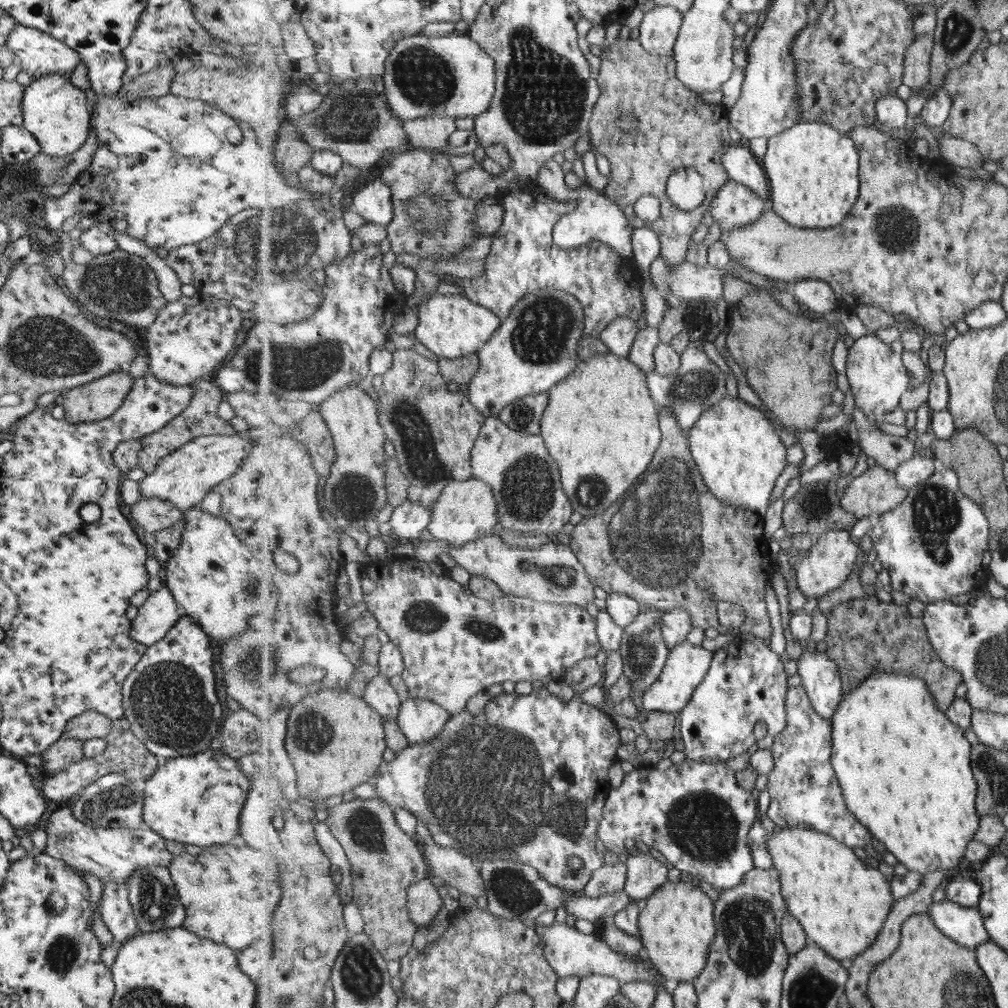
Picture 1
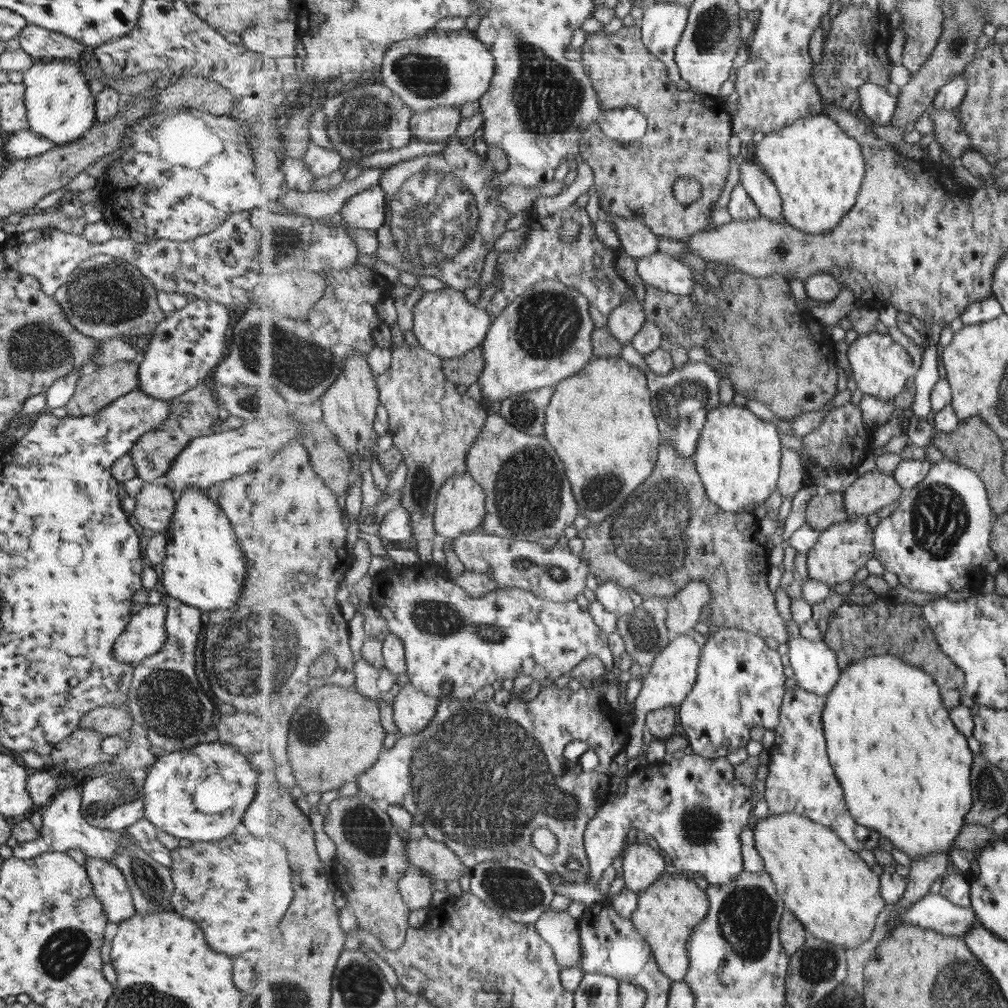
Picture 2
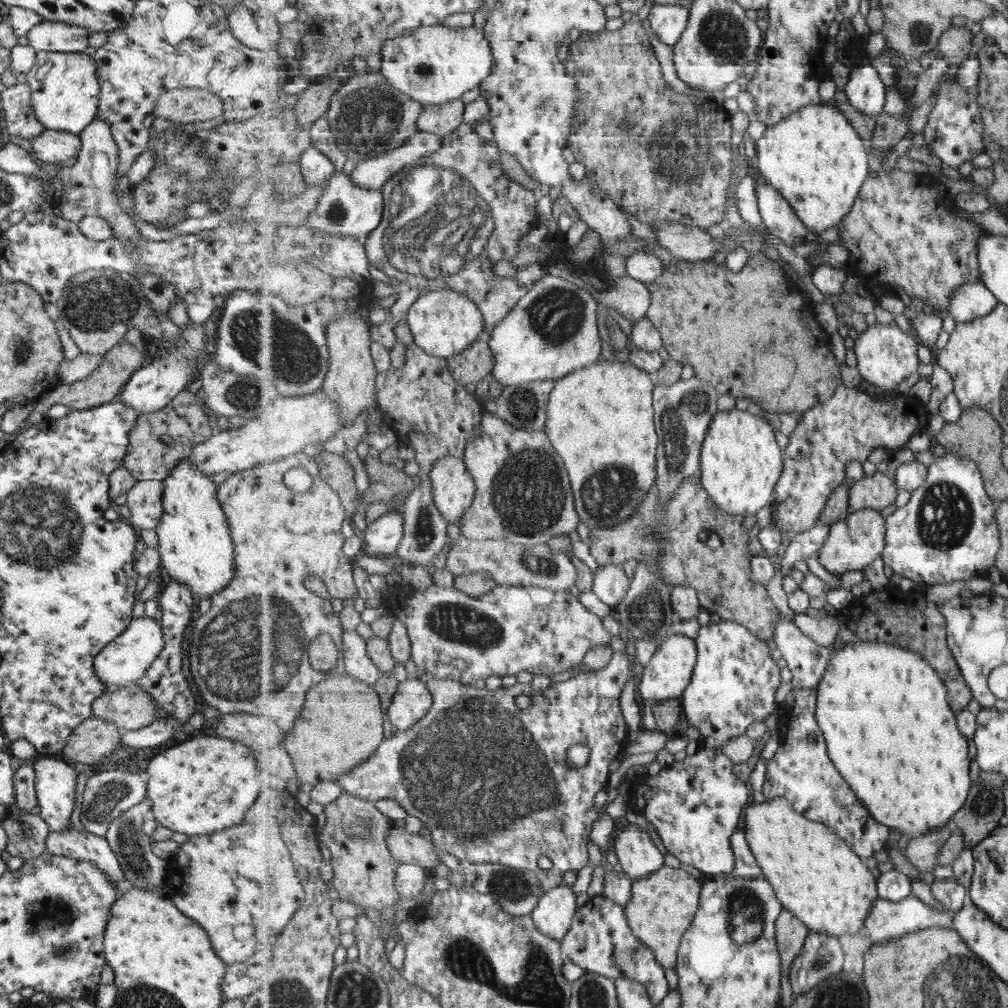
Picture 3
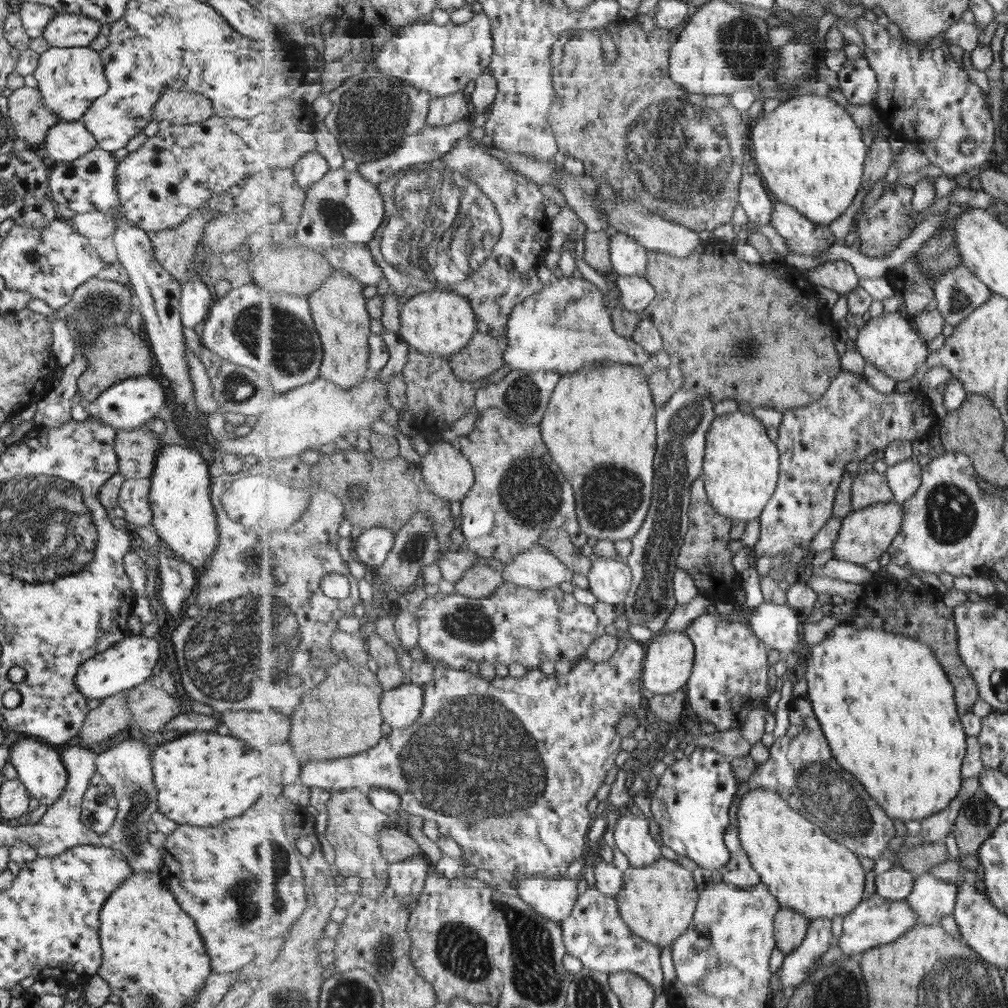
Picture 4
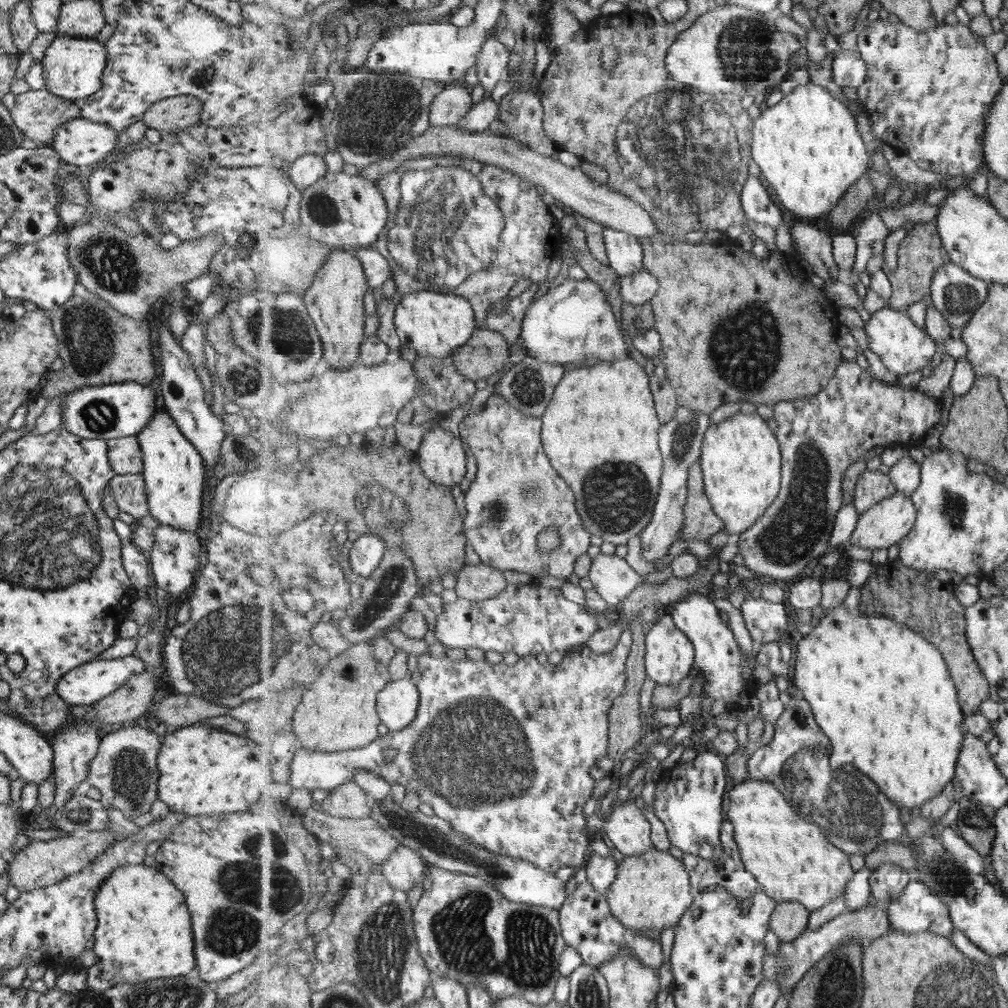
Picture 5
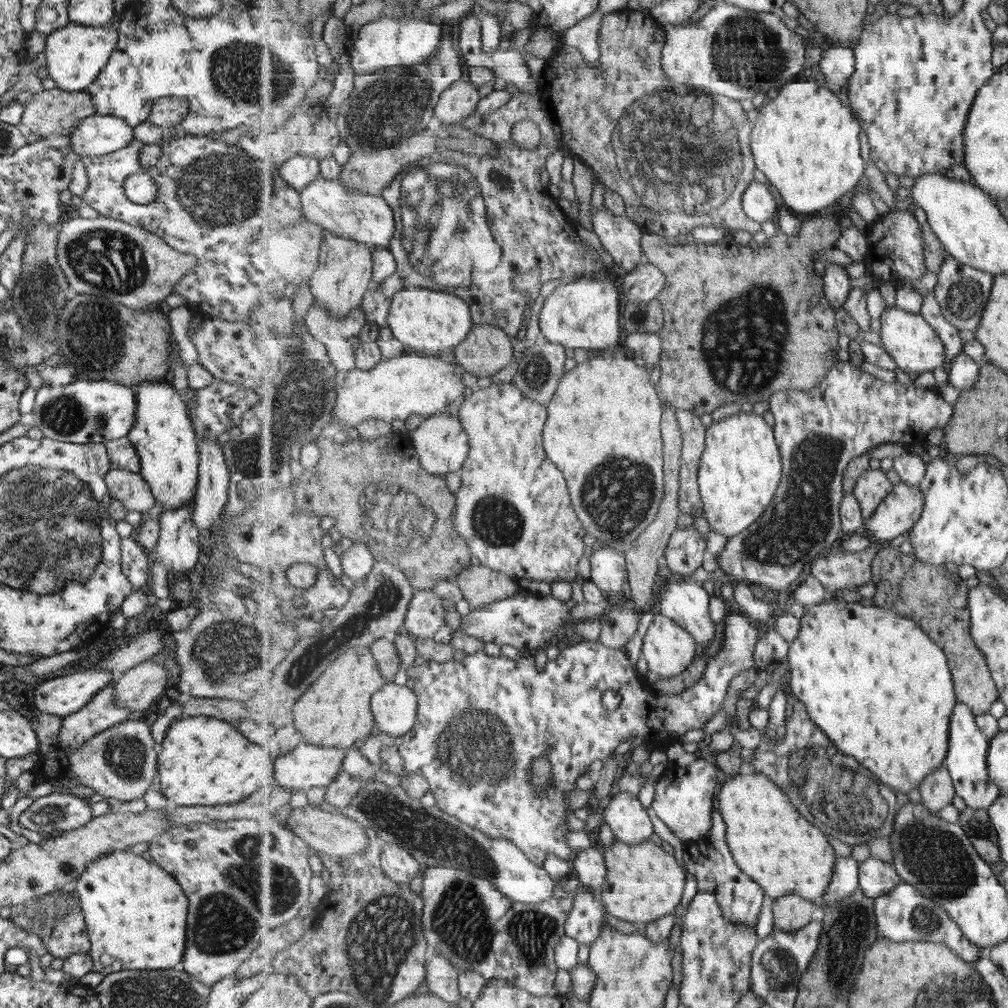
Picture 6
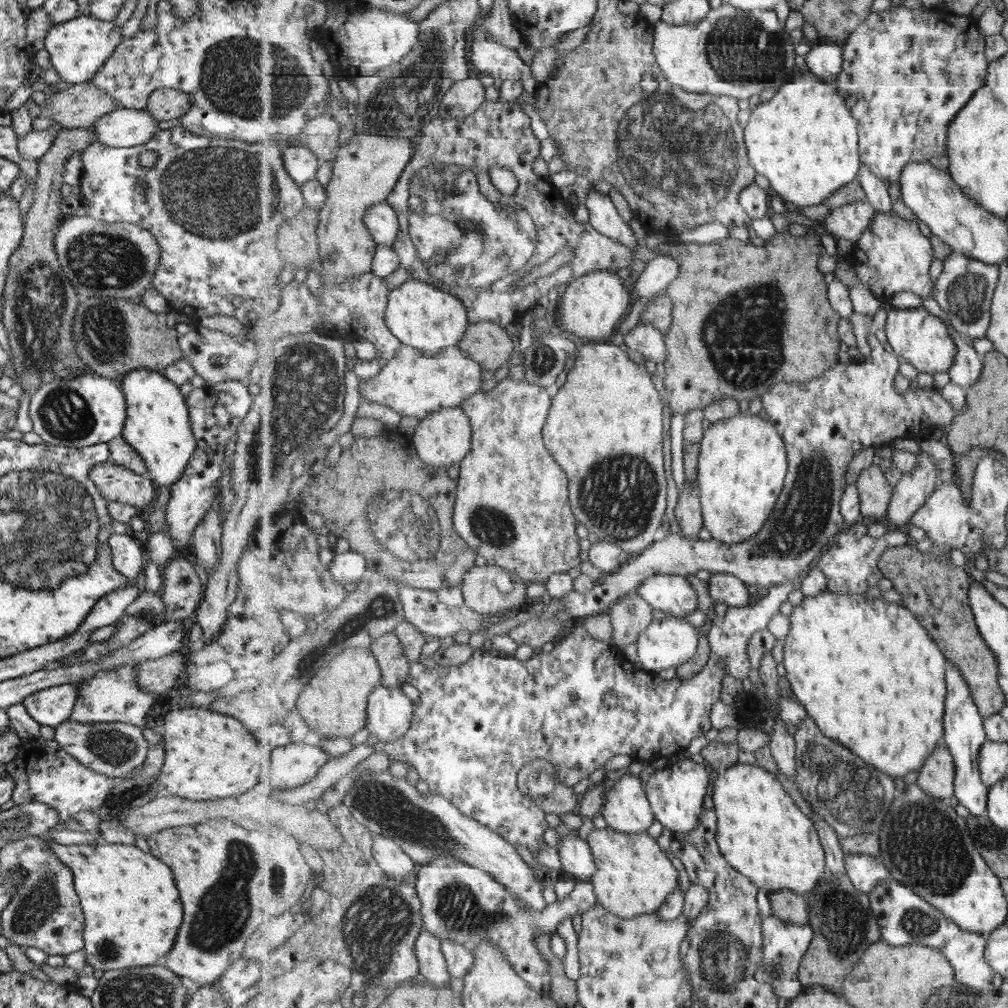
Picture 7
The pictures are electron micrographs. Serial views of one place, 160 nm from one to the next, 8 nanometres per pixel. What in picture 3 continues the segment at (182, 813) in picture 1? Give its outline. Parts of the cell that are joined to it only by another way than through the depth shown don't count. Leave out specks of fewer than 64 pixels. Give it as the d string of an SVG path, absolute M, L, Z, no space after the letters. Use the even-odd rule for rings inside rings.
M205 734L145 760L141 767L155 822L187 837L211 834L239 824L247 808L266 787L273 792L271 773L257 778L255 765L263 758L240 742Z

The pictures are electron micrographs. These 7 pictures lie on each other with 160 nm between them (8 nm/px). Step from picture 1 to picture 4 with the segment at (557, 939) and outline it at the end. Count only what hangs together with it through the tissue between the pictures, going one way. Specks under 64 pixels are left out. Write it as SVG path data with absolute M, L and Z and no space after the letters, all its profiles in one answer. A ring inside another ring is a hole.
M515 874L514 893L529 903L539 914L562 922L575 908L580 897L575 878L552 879L545 875Z

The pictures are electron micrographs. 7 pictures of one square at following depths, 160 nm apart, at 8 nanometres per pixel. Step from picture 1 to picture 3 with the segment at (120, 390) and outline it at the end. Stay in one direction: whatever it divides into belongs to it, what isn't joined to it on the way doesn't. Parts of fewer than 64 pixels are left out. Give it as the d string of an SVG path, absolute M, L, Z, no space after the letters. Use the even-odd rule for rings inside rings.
M123 341L114 344L104 355L95 370L85 379L70 384L55 384L52 388L42 393L33 402L32 411L28 414L26 422L28 426L37 424L45 416L50 405L64 404L70 411L80 411L106 403L114 399L121 387L129 380L129 376L135 370L145 364L145 352L135 350L133 345Z

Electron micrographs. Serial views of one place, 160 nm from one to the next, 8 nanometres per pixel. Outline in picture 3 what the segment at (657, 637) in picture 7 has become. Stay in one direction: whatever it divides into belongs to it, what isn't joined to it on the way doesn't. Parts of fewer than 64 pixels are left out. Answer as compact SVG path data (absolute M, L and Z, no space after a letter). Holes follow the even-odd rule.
M671 633L658 646L653 658L642 670L638 692L640 701L654 700L656 703L681 698L692 681L695 665L698 661L696 640L678 633Z

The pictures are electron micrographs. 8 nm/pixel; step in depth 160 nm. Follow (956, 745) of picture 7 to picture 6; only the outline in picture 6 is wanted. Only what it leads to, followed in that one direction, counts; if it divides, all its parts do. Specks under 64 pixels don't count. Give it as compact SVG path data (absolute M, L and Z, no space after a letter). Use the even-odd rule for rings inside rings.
M957 702L950 722L949 752L946 758L946 767L949 769L956 795L961 797L967 807L977 810L989 809L1003 792L989 776L988 752L991 739L981 730L976 721L976 714L967 704Z

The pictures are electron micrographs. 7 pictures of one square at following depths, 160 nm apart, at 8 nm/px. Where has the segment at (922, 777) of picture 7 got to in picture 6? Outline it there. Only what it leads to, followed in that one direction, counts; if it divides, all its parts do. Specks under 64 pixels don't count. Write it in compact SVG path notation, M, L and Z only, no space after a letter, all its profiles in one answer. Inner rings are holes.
M946 763L936 768L928 777L925 777L924 782L920 784L919 792L921 802L925 803L925 806L928 806L929 810L933 812L953 804L956 788Z

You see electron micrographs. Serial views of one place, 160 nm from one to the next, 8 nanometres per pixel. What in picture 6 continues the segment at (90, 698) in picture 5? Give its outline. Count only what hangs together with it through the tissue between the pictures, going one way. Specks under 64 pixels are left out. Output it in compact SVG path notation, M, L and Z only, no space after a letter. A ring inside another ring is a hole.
M108 670L75 671L69 675L53 676L33 689L32 702L38 713L64 719L83 708L102 686L114 682L117 676Z

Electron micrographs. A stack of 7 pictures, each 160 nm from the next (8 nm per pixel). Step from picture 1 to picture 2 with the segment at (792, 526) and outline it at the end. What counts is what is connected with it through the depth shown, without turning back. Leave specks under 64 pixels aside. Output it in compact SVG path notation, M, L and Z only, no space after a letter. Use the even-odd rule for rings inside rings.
M816 492L807 501L805 519L815 530L823 532L830 526L851 519L846 510L844 493Z

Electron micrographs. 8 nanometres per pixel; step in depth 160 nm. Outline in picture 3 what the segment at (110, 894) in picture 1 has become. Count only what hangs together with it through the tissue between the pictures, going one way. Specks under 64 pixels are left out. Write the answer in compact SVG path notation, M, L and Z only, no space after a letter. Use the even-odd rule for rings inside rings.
M70 825L61 832L49 832L44 840L45 851L51 855L65 856L73 860L87 860L93 863L114 884L121 896L117 883L124 878L120 866L104 837L79 831Z

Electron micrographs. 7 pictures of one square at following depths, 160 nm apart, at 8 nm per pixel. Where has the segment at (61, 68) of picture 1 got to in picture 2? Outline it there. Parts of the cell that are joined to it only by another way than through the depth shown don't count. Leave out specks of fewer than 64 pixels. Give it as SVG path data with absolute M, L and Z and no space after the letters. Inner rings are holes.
M26 24L18 34L17 40L19 41L19 49L29 54L33 61L50 61L57 59L75 62L84 52L84 46L76 40L73 40L64 34L59 34L58 32L53 32L35 25Z

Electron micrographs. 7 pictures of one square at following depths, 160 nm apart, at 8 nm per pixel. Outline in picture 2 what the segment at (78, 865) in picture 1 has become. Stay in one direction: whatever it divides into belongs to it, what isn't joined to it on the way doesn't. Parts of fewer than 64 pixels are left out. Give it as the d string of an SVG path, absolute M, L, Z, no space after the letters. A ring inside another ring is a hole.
M64 785L50 798L50 803L44 804L44 810L41 812L41 824L38 837L31 842L15 842L11 843L11 852L14 858L19 860L29 860L35 858L43 852L60 852L66 854L69 848L78 848L87 858L97 858L97 860L105 860L105 862L113 863L113 856L117 854L127 843L133 841L143 849L152 860L168 867L171 864L170 850L163 847L155 838L156 829L144 817L135 821L131 826L122 830L107 831L103 828L95 828L85 822L80 815L80 789Z

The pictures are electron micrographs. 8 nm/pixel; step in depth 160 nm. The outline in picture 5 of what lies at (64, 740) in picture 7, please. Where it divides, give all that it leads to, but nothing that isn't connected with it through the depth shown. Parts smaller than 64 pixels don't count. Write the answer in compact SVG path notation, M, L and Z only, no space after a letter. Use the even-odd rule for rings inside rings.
M135 724L125 725L122 729L106 733L100 738L97 752L88 762L84 787L97 788L102 801L120 810L128 820L130 816L147 812L153 800L157 798L156 758L160 741L160 734Z

